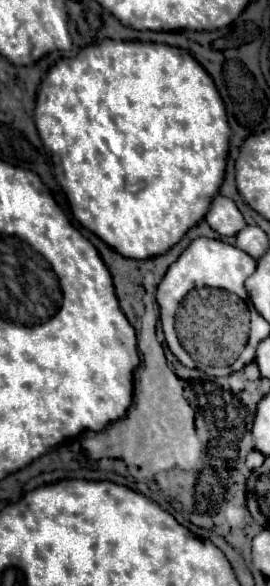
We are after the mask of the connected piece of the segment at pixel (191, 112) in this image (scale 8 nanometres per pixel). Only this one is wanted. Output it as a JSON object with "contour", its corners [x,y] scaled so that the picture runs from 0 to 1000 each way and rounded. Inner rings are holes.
{"contour":[[[385,67],[363,77],[333,77],[304,84],[267,101],[230,101],[215,104],[170,128],[170,135],[148,145],[141,169],[133,169],[133,189],[126,189],[126,206],[141,230],[163,244],[163,251],[185,258],[185,268],[200,275],[200,302],[215,316],[237,323],[252,346],[267,353],[267,367],[296,377],[304,387],[326,394],[356,398],[385,415],[400,415],[415,425],[430,425],[452,439],[481,442],[548,442],[615,432],[637,425],[704,387],[719,387],[741,374],[778,357],[778,346],[793,333],[807,329],[822,305],[830,305],[830,288],[837,288],[837,265],[844,265],[844,247],[852,247],[852,217],[837,203],[837,186],[815,169],[815,160],[778,135],[778,128],[756,121],[756,114],[681,84],[600,77],[600,73],[526,73],[526,70],[415,70]],[[541,305],[541,323],[511,329],[467,326],[474,312],[511,312]]]}

